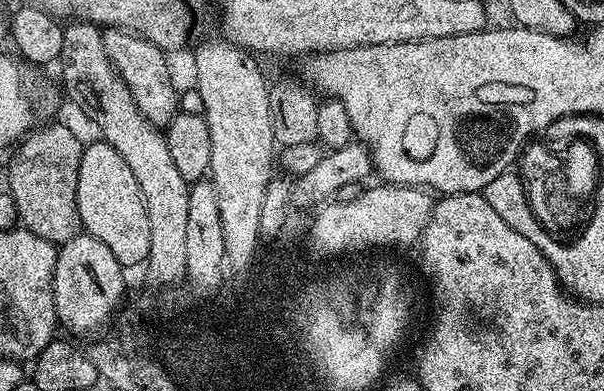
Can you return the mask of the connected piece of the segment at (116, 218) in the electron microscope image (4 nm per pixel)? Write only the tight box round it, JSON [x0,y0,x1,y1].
[77,138,149,265]

